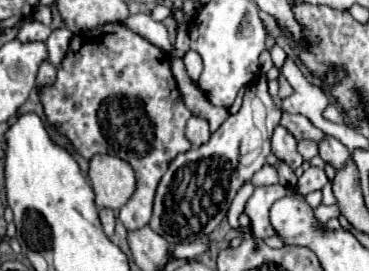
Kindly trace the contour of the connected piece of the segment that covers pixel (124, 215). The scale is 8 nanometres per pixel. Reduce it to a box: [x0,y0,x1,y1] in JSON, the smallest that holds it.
[40,23,192,231]

